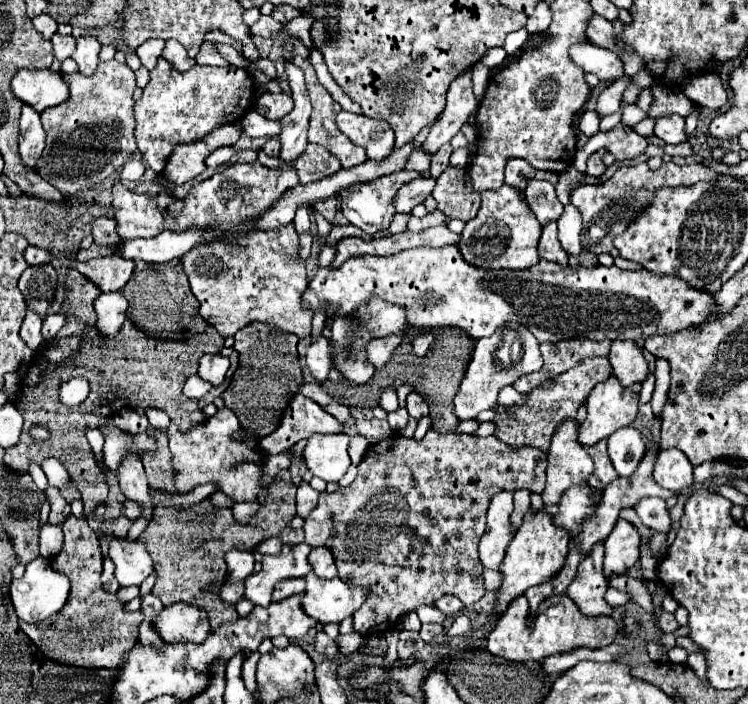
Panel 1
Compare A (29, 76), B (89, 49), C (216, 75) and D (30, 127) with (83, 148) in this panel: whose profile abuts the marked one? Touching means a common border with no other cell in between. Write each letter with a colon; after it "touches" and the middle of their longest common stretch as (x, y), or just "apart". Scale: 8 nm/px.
A: touches (64, 101)
B: touches (92, 71)
C: touches (134, 128)
D: touches (44, 142)

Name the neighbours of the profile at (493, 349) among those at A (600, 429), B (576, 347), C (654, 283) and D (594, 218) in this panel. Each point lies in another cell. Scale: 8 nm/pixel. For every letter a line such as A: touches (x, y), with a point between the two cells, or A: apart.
A: apart
B: touches (533, 371)
C: touches (511, 322)
D: apart

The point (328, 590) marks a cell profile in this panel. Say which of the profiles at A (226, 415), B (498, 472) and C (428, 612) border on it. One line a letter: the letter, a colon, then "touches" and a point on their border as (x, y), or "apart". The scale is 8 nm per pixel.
A: apart
B: touches (355, 586)
C: apart

